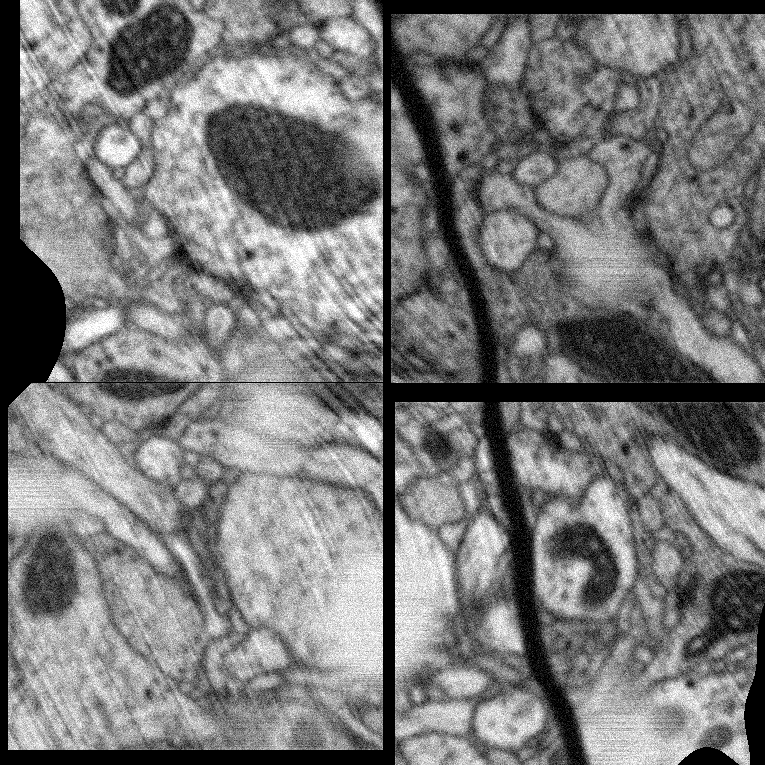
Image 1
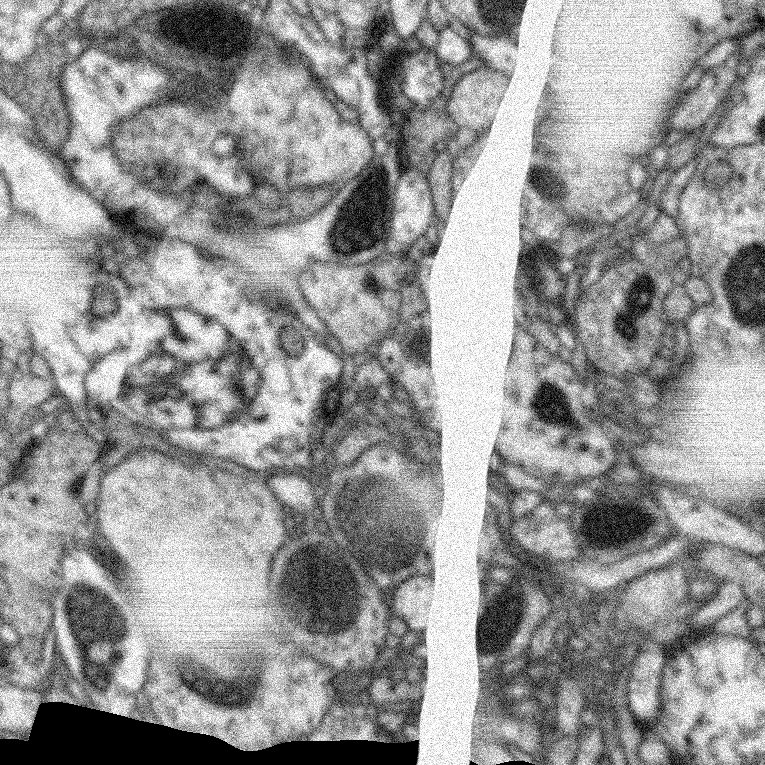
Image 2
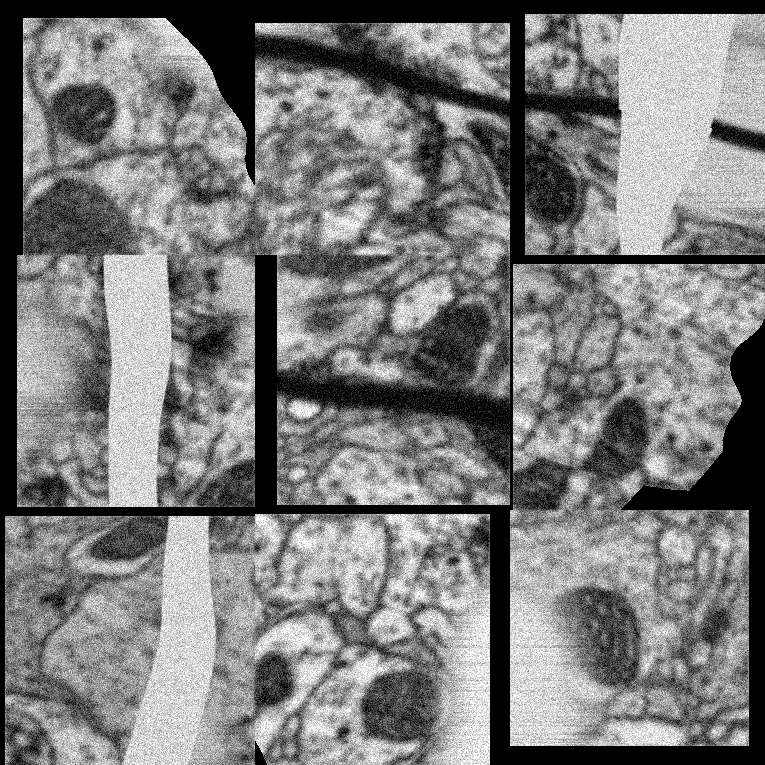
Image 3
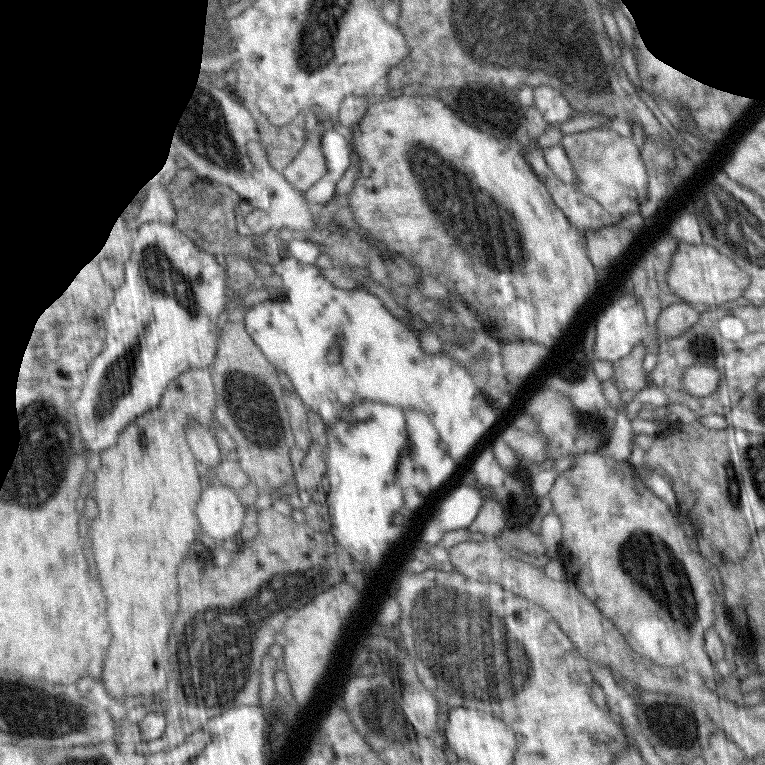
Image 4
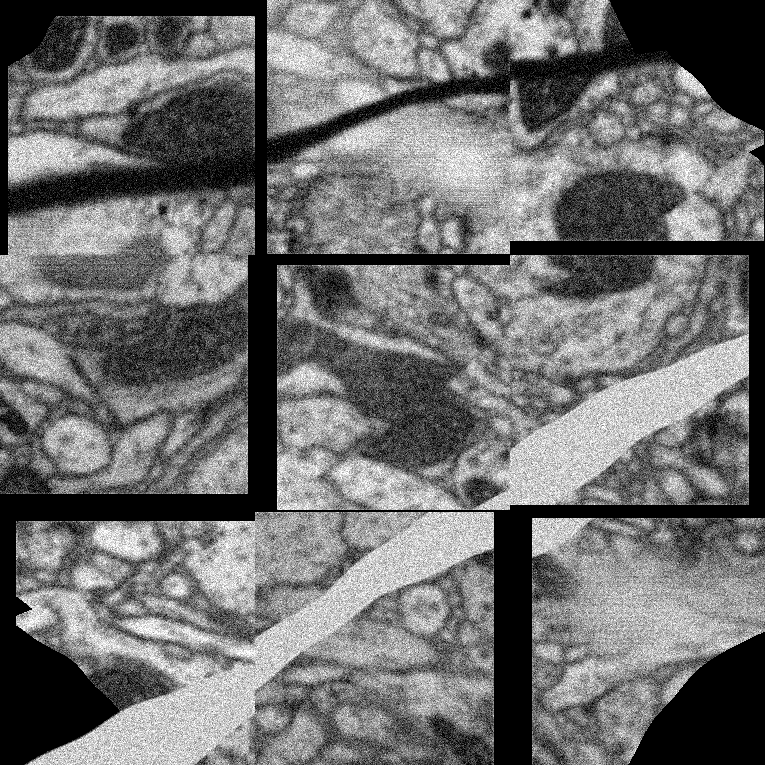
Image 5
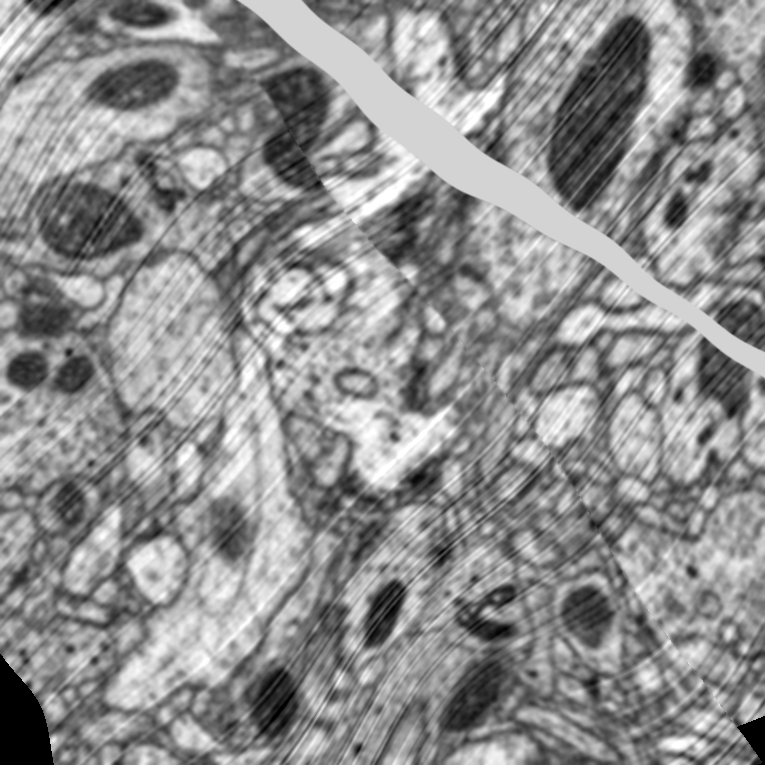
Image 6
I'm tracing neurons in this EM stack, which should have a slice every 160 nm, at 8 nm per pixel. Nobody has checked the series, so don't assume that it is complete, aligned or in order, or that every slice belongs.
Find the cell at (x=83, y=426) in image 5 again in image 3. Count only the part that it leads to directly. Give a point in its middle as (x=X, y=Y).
(x=416, y=308)

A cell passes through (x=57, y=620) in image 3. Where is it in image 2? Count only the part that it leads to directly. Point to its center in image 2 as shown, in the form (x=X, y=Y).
(x=44, y=510)

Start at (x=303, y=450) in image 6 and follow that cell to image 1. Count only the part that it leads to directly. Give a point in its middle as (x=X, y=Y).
(x=436, y=499)

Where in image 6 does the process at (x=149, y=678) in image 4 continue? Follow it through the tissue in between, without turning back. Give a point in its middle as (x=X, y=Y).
(x=65, y=119)

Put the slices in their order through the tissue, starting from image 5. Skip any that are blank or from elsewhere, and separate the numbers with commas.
5, 1, 6, 4, 2, 3

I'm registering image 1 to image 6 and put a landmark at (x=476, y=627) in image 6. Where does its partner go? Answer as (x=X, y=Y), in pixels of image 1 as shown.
(x=664, y=425)

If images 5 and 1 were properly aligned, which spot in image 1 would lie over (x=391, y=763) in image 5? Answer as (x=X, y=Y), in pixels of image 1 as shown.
(x=88, y=605)

